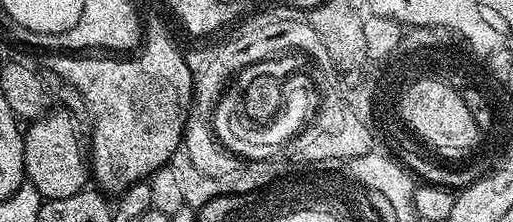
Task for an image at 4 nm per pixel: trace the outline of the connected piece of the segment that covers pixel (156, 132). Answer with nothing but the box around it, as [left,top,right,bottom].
[46,23,194,183]

